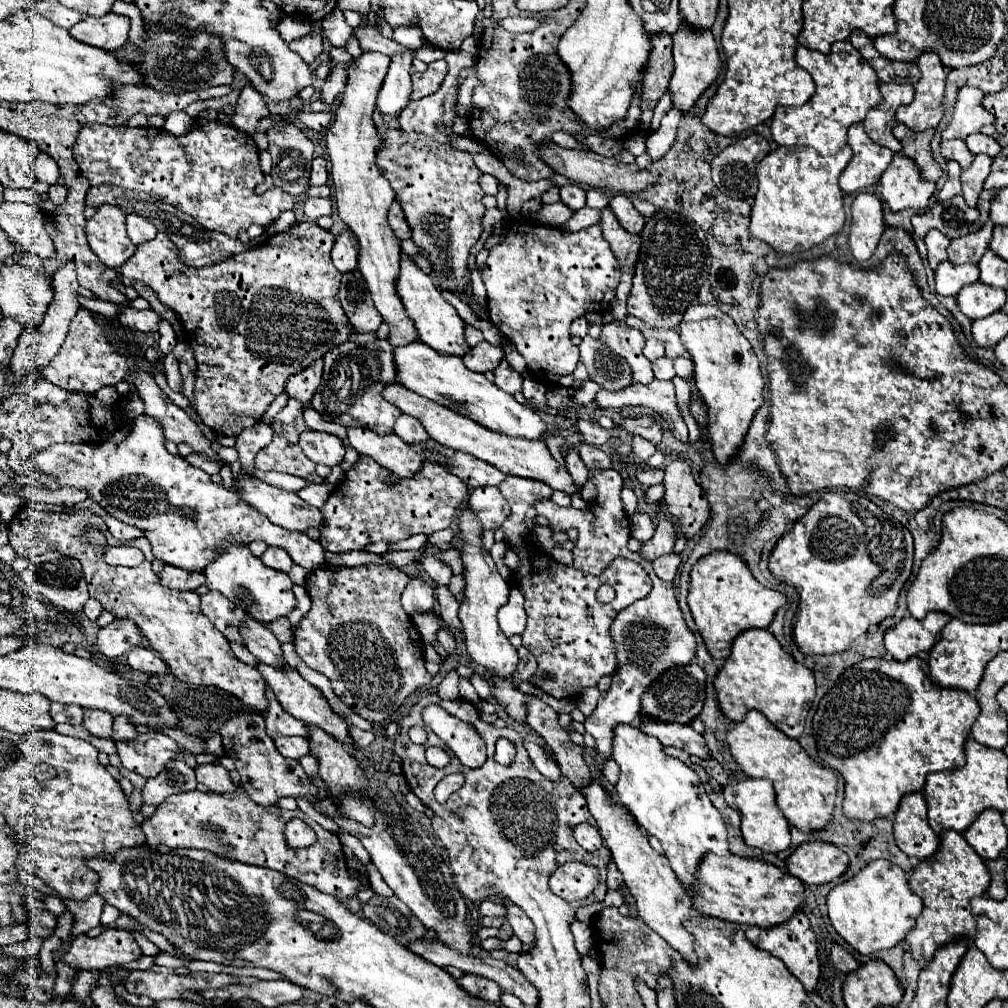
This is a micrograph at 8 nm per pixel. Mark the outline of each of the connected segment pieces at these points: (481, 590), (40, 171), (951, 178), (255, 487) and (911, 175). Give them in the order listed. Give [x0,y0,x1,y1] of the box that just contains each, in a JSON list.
[[457,506,519,676],[33,154,59,184],[937,160,961,202],[237,474,325,532],[881,152,935,212]]

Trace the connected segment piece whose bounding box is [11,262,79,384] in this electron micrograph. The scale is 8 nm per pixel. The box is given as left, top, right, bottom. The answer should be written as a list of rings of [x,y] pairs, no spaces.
[[[67,262],[63,264],[55,274],[53,274],[53,290],[55,290],[55,298],[45,314],[45,322],[41,324],[41,328],[37,332],[31,332],[27,338],[19,338],[19,344],[15,348],[15,354],[11,358],[11,366],[25,366],[25,382],[27,384],[35,384],[37,380],[41,380],[41,370],[51,362],[51,358],[59,352],[59,346],[63,346],[67,330],[69,330],[69,322],[73,320],[73,316],[79,310],[79,302],[77,302],[77,274],[75,274],[75,264]]]

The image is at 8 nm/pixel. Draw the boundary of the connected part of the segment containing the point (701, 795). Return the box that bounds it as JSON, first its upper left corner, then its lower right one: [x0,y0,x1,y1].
[613,724,731,894]

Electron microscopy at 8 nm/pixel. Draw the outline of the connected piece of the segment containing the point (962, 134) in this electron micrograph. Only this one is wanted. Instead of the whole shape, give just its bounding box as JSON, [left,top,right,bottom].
[943,86,995,140]

